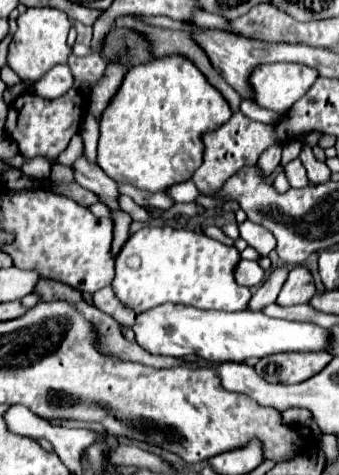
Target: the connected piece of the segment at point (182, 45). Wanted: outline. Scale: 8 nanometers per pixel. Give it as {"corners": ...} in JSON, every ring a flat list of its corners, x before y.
{"corners":[[117,17,115,27,125,27,131,31,141,31,141,35,143,33,149,35,149,39,153,39,153,55,157,55,157,57,165,57,171,53,179,53,179,55,189,57,201,69,201,73,209,79,209,83,223,93,223,97,231,105,233,113,239,111,241,95,237,95,237,91,233,91,233,87,229,87,229,83,225,83,217,75,217,71,213,71,213,65,209,63,209,59,205,59,205,51,201,51,201,47,197,47,193,43,193,39,189,39,189,33,171,31,171,29,157,29,157,27,143,23,137,17]]}

